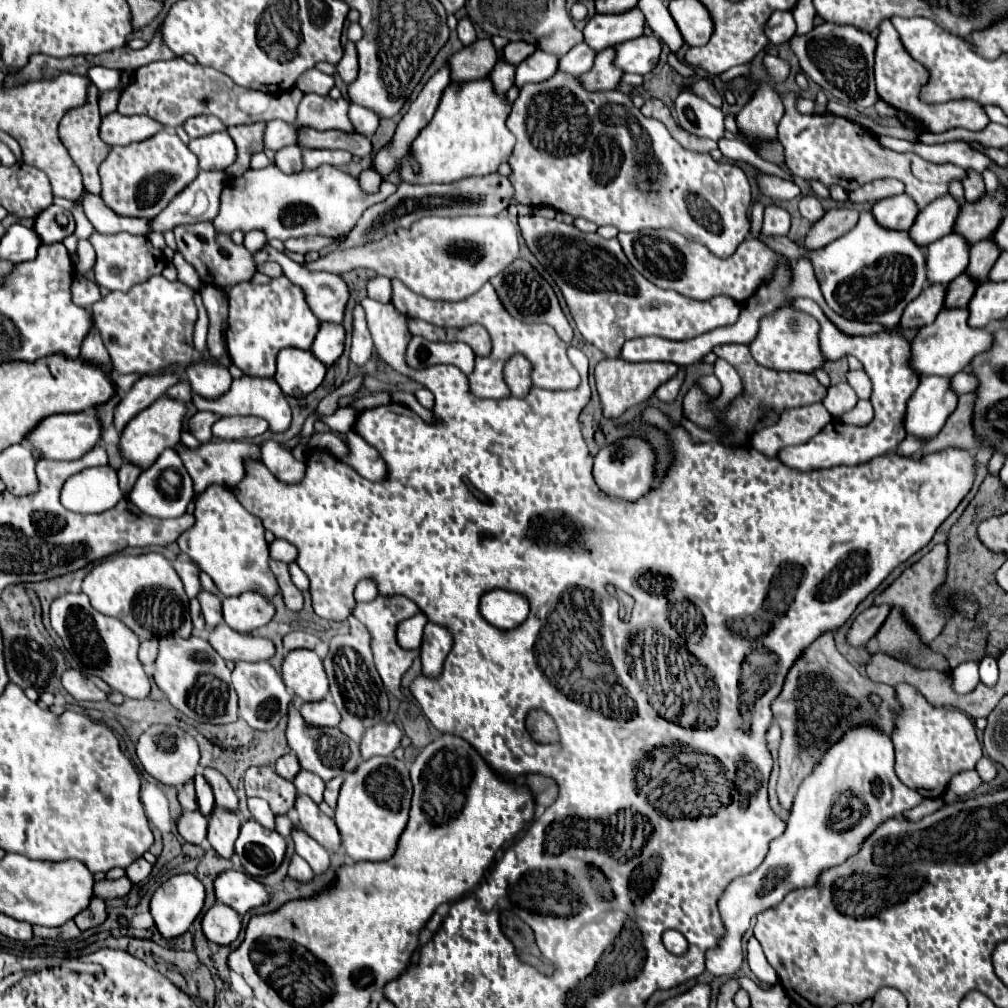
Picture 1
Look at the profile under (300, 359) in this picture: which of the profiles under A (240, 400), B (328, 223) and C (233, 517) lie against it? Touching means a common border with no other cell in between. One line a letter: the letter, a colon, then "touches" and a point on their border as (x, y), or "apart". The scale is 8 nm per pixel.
A: touches (279, 386)
B: apart
C: apart

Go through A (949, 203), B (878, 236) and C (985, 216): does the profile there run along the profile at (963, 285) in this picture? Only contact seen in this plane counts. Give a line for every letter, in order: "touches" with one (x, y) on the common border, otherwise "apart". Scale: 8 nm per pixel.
A: apart
B: apart
C: apart

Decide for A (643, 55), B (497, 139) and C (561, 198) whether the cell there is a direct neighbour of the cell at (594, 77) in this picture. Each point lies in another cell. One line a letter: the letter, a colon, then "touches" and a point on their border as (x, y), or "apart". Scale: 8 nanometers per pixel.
A: touches (613, 62)
B: apart
C: touches (592, 91)

